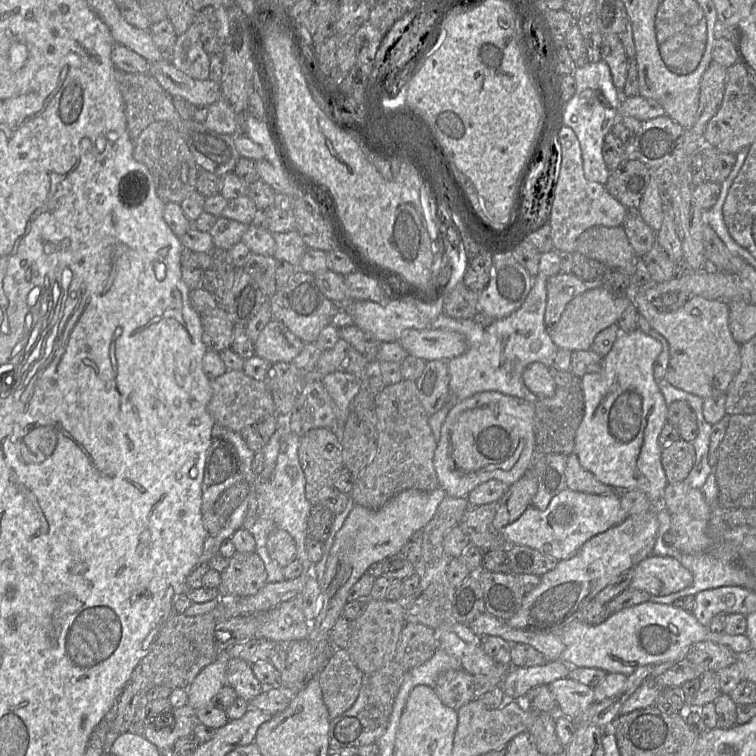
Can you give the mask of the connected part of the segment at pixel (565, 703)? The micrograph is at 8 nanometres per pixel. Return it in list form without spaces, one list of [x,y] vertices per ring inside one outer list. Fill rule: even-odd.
[[[570,678],[558,679],[548,685],[557,702],[557,713],[577,719],[593,702],[593,688]]]

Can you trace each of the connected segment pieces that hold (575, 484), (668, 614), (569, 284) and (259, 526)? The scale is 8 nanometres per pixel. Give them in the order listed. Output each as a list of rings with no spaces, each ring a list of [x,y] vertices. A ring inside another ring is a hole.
[[[575,454],[567,456],[565,467],[566,488],[575,492],[607,495],[617,491],[601,483],[592,473],[582,468]]]
[[[650,601],[612,613],[597,625],[574,619],[563,626],[559,634],[565,645],[560,661],[570,667],[599,668],[607,674],[621,673],[626,676],[641,666],[681,661],[685,659],[689,648],[697,642],[711,641],[725,645],[735,653],[746,652],[752,648],[745,634],[713,632],[683,608]]]
[[[558,273],[546,281],[547,303],[545,328],[550,332],[557,325],[566,305],[575,297],[594,288],[605,286],[602,279],[584,280],[572,273]]]
[[[214,423],[212,429],[212,437],[222,438],[234,445],[241,461],[241,472],[243,473],[244,480],[250,485],[250,491],[251,487],[254,488],[255,497],[257,500],[257,512],[256,516],[253,519],[253,524],[250,527],[250,533],[254,537],[256,543],[255,552],[261,558],[265,565],[265,569],[267,572],[267,583],[281,582],[284,580],[282,571],[283,568],[280,567],[279,564],[270,557],[266,547],[268,535],[274,528],[283,529],[291,535],[296,544],[297,559],[303,564],[304,570],[311,569],[312,575],[314,575],[318,581],[321,581],[325,573],[326,563],[334,542],[334,537],[338,530],[342,527],[345,519],[347,518],[348,514],[354,506],[354,502],[351,496],[348,495],[347,504],[344,510],[334,517],[330,534],[323,542],[322,558],[317,563],[312,564],[308,559],[306,551],[307,520],[312,505],[305,497],[305,476],[298,460],[298,447],[300,444],[300,437],[290,430],[287,432],[287,434],[284,434],[282,436],[280,440],[280,450],[276,460],[276,464],[273,473],[268,480],[258,479],[257,476],[253,474],[251,470],[251,464],[254,459],[255,452],[246,445],[240,433],[234,432],[220,426],[217,423]],[[288,465],[295,468],[297,472],[296,479],[292,479],[287,474],[286,468]]]

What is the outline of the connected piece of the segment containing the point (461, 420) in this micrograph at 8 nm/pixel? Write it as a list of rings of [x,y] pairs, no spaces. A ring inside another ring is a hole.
[[[496,391],[479,392],[454,404],[441,427],[433,457],[439,487],[447,496],[460,498],[489,480],[513,485],[529,471],[536,455],[534,419],[534,402]]]

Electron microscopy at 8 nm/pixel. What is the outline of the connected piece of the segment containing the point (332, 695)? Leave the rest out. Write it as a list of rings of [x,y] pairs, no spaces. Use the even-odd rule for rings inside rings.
[[[346,649],[332,652],[325,667],[317,674],[330,720],[353,705],[359,694],[363,675]]]

